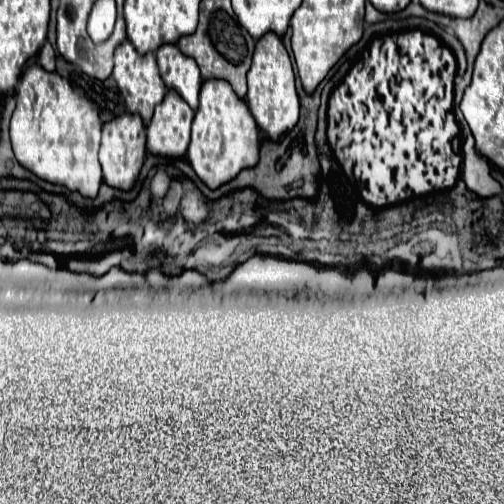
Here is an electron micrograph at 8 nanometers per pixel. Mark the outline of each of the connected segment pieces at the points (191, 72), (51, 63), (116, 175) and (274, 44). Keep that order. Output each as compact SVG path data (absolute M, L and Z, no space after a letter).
M161 45L157 51L157 63L167 89L175 89L195 111L201 89L201 75L195 61L183 55L177 45Z
M49 41L41 47L39 63L41 63L43 69L47 69L47 71L55 71L55 51L53 51L53 47L51 47Z
M125 113L103 125L103 141L101 141L99 161L103 167L103 181L109 187L129 191L135 185L139 171L143 167L143 161L145 161L145 125L139 115Z
M265 33L257 41L253 53L253 65L247 73L247 83L249 83L249 91L245 103L249 105L253 119L257 121L261 131L265 131L273 141L277 141L281 135L289 133L299 119L299 97L295 91L295 75L293 75L289 53L281 43L279 35Z

